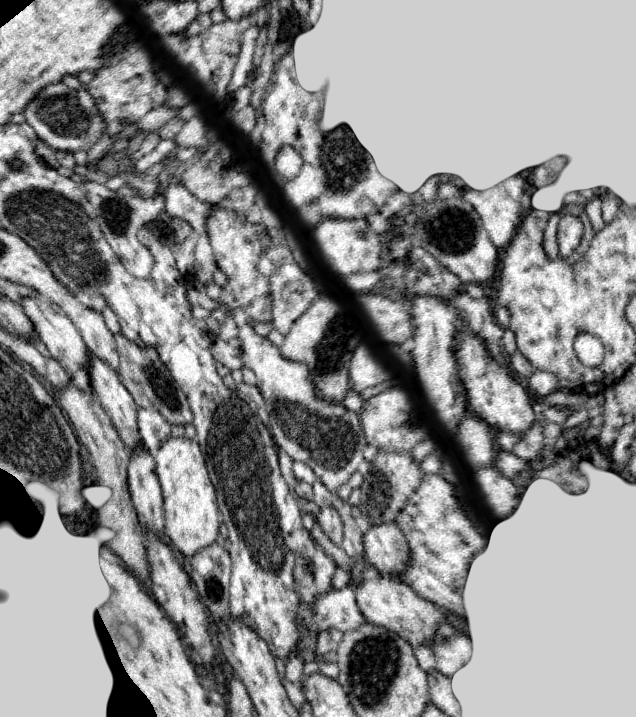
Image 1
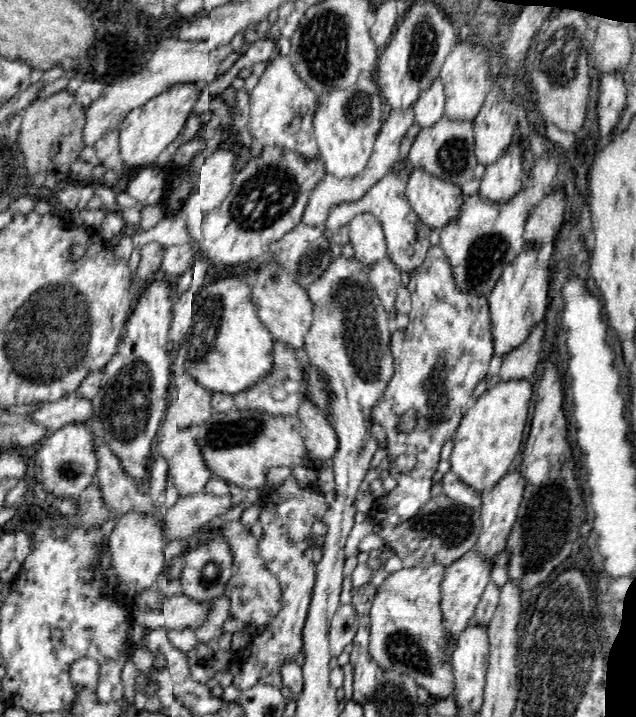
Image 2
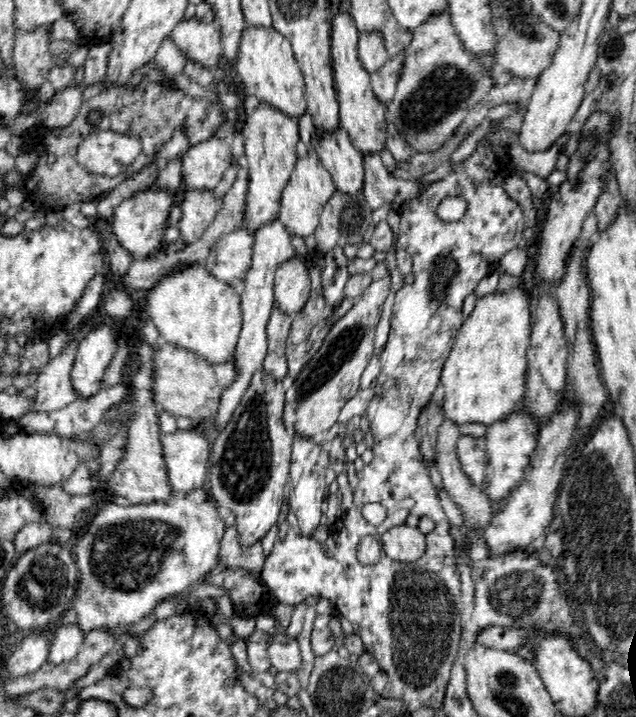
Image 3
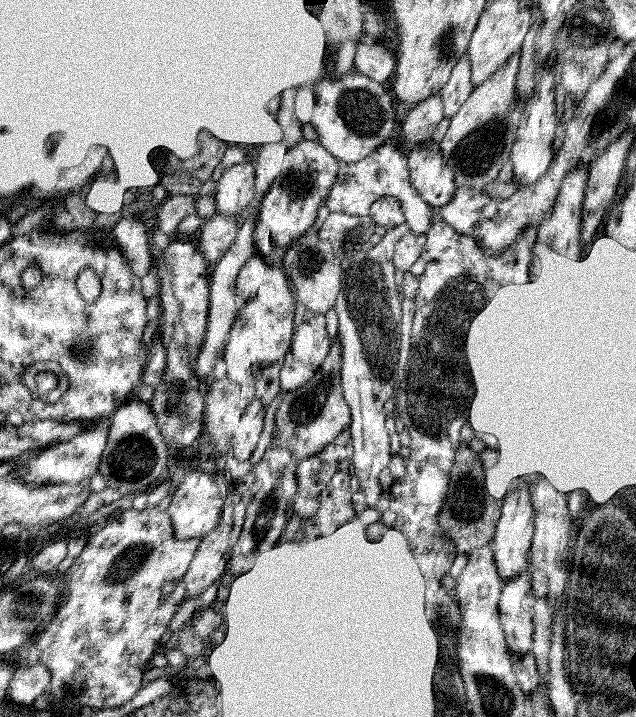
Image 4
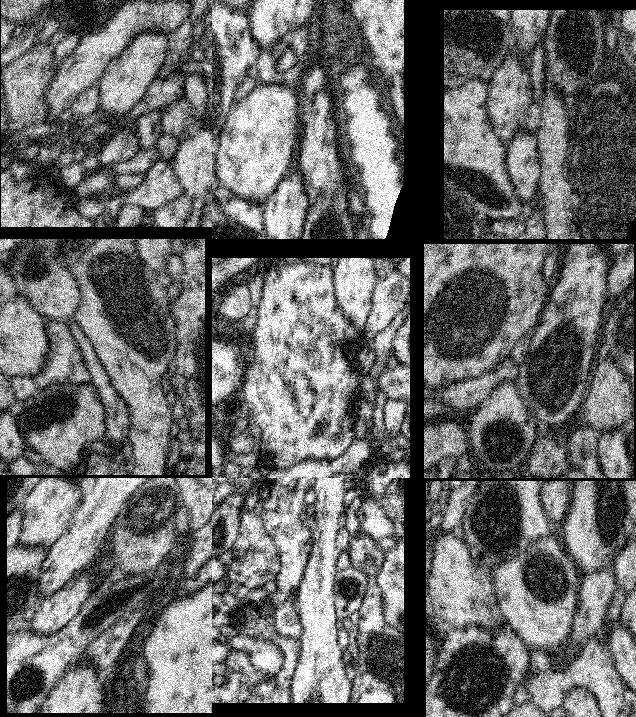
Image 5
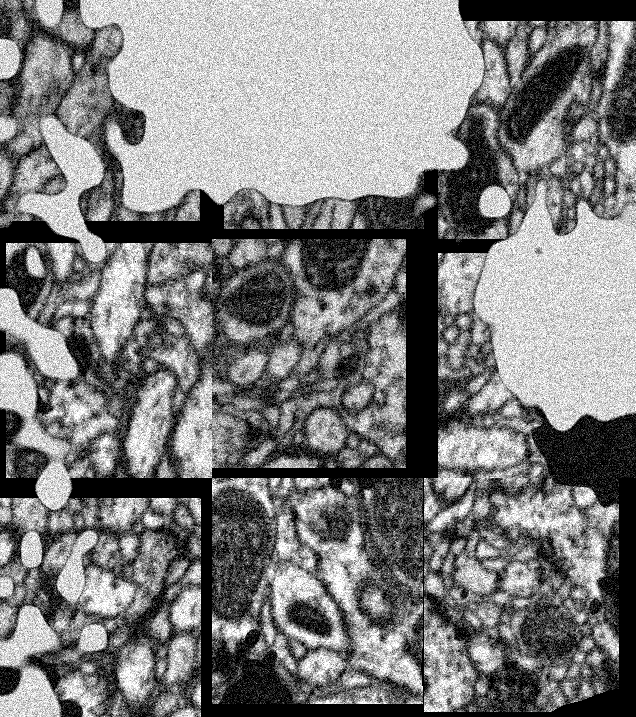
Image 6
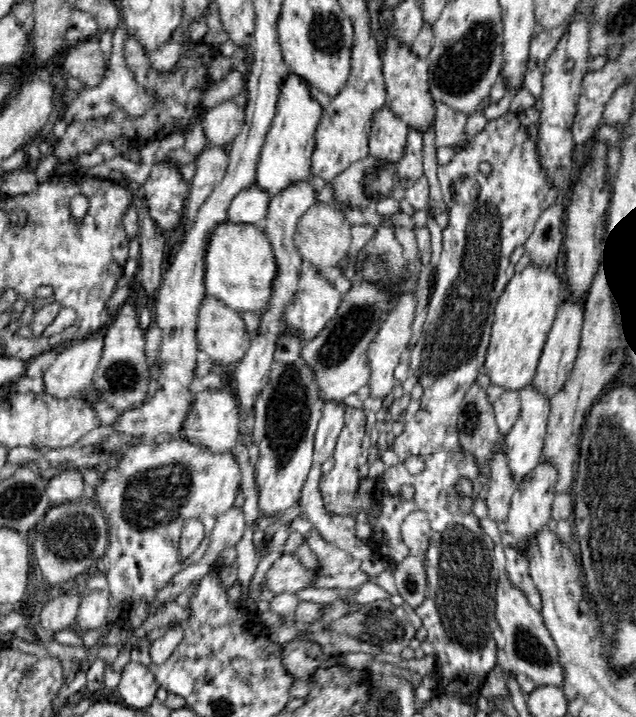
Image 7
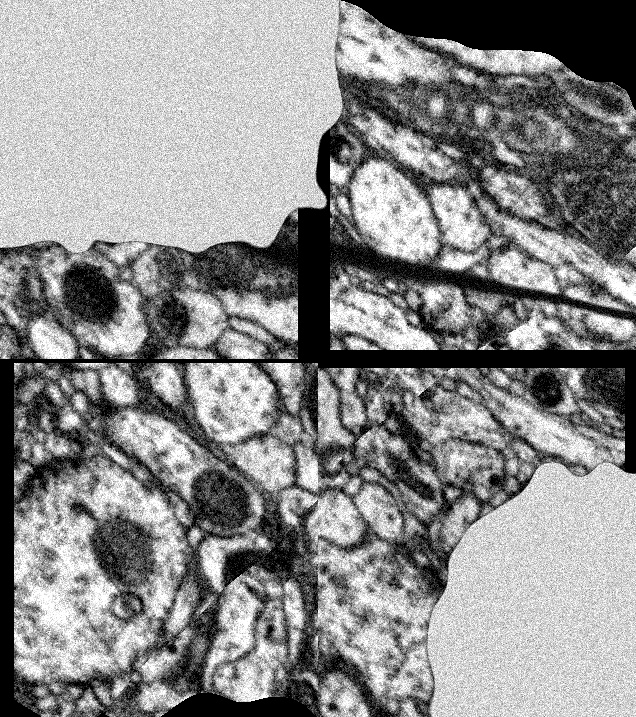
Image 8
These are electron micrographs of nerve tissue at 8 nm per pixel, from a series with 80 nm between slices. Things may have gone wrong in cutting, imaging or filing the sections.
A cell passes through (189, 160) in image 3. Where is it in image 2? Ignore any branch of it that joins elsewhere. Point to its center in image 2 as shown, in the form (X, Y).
(211, 181)

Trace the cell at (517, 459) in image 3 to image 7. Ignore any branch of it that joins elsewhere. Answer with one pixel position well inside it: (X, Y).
(525, 443)

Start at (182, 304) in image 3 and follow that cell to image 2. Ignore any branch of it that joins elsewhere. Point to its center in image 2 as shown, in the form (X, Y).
(221, 343)

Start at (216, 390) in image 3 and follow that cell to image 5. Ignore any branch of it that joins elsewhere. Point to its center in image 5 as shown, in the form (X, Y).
(610, 402)

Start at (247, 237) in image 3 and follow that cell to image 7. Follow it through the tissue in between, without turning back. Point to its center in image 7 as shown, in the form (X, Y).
(249, 207)

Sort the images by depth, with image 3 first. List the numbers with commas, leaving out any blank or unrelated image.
3, 6, 7, 1, 4, 8, 5, 2

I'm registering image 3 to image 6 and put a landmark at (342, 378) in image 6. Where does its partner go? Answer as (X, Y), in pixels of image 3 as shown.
(121, 678)

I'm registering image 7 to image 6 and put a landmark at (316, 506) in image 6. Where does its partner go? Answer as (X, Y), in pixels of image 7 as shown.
(536, 540)

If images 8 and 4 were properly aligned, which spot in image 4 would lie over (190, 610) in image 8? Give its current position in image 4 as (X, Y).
(74, 437)

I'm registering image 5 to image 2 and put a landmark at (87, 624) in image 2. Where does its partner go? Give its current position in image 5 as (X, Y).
(321, 379)

